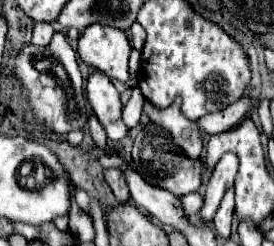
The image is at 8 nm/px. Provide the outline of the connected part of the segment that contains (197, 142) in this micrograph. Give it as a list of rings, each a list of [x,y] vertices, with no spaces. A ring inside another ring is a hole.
[[[145,101],[145,113],[149,115],[151,121],[163,125],[173,135],[173,141],[177,141],[177,145],[181,145],[181,149],[185,151],[187,157],[197,159],[201,155],[201,149],[203,149],[201,131],[197,129],[197,125],[193,121],[189,121],[181,115],[177,101],[171,105],[171,109],[157,109],[149,101]]]

